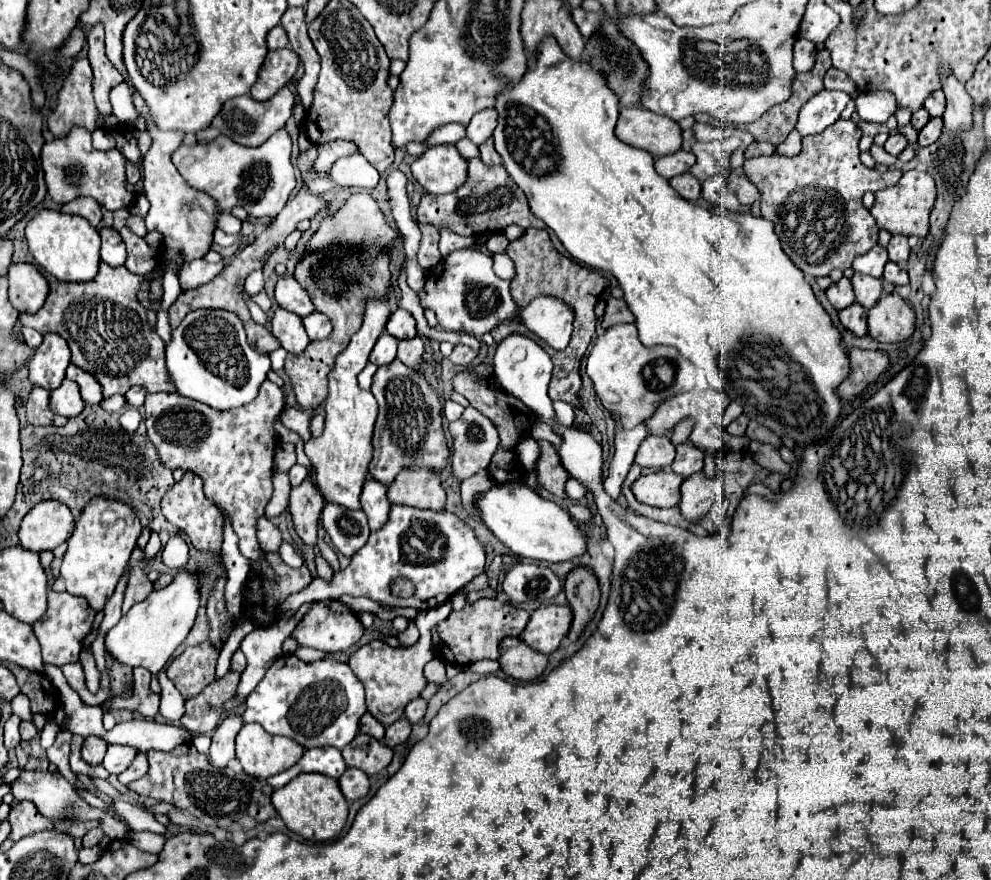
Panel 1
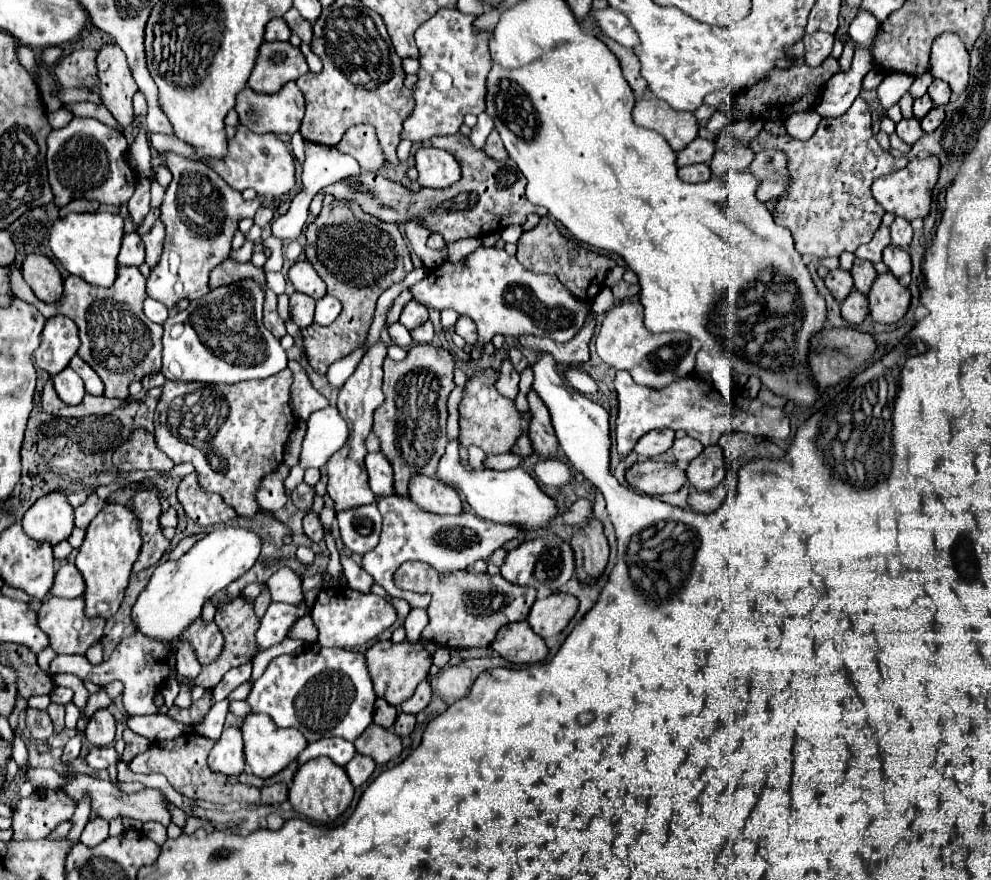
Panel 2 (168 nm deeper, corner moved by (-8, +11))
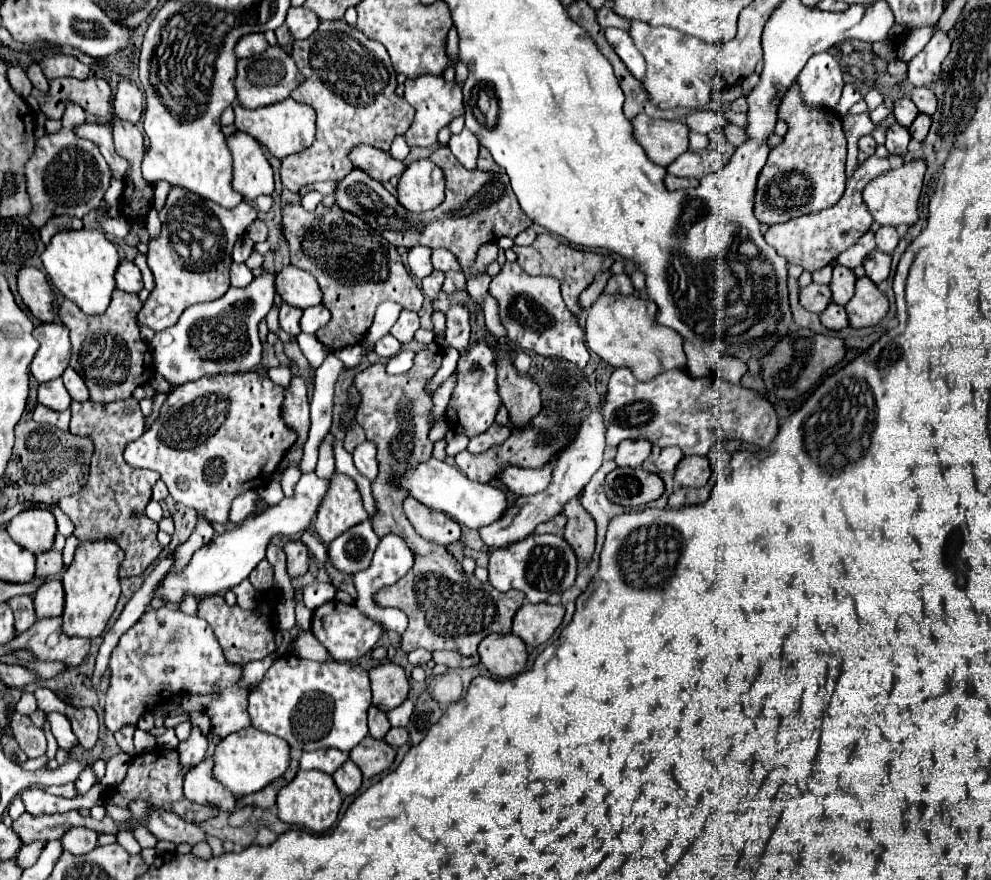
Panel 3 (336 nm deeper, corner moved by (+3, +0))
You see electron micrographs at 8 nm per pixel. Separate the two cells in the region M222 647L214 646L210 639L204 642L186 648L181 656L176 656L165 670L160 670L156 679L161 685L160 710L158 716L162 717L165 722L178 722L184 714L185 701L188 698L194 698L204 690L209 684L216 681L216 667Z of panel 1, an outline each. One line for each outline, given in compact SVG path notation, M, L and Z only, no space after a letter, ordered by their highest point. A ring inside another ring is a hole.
M210 639L186 648L165 669L167 677L179 690L185 701L194 698L209 684L216 681L216 667L222 647L214 646Z
M160 670L156 677L162 688L158 716L168 723L178 722L186 710L185 699L169 680L165 670Z

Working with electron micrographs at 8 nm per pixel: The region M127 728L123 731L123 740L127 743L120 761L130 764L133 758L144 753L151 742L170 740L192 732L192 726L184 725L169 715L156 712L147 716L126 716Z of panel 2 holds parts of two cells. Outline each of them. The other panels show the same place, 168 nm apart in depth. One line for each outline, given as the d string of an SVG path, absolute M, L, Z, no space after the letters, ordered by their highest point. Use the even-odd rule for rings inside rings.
M156 712L147 716L131 715L126 716L127 728L142 735L149 742L158 742L180 737L181 735L192 732L192 726L184 725L169 715Z
M125 728L122 736L124 742L127 743L125 750L120 761L124 761L126 764L130 764L133 758L140 753L144 753L151 746L151 742L148 739L143 738L142 735L137 735L129 728Z

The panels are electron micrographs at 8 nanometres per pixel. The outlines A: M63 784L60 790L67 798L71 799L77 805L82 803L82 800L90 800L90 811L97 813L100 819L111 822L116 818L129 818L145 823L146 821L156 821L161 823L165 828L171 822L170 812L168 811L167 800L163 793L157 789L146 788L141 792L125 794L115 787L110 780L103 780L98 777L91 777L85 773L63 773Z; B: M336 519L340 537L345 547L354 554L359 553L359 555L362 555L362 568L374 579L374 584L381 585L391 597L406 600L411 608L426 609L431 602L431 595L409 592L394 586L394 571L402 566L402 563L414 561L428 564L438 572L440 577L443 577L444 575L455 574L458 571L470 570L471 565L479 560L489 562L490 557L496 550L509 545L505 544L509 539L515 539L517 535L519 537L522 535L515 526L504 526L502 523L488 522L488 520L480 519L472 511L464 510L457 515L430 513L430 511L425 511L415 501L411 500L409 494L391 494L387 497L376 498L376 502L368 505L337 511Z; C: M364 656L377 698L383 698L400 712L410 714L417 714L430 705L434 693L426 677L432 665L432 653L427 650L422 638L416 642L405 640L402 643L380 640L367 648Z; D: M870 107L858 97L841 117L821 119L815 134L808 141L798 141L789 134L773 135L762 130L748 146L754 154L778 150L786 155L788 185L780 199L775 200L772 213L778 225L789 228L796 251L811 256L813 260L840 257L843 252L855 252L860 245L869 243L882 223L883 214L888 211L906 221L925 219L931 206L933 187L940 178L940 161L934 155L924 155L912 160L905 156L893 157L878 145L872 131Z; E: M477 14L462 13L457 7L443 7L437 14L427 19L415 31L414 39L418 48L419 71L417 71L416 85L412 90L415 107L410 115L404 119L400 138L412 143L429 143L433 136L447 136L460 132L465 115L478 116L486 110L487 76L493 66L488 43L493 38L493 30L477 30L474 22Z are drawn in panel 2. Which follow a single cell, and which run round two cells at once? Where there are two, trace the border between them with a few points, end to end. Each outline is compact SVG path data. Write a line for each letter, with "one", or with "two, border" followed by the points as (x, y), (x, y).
A: one
B: two, border (376, 502), (381, 516), (381, 530), (377, 543), (362, 556)
C: two, border (425, 680), (415, 688), (414, 692), (399, 708)
D: two, border (909, 161), (898, 170), (880, 176), (870, 186), (872, 196), (885, 211)
E: one

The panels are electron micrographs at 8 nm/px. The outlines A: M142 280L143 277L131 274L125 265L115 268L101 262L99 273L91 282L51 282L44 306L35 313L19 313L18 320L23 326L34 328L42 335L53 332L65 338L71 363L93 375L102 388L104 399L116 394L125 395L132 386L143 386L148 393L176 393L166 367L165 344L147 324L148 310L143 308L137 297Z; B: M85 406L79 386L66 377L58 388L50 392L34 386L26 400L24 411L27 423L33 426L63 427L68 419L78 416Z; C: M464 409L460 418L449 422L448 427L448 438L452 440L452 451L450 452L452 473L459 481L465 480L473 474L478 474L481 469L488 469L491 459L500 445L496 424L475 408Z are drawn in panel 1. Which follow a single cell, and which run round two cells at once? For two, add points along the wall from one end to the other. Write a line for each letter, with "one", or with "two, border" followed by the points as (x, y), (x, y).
A: one
B: two, border (49, 392), (47, 397), (49, 408), (67, 419)
C: one

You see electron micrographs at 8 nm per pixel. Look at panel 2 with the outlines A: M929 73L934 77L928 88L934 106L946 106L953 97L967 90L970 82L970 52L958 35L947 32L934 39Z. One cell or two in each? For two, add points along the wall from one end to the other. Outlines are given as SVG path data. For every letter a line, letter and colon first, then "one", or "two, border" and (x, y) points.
A: two, border (934, 78), (944, 80), (948, 84), (953, 96)

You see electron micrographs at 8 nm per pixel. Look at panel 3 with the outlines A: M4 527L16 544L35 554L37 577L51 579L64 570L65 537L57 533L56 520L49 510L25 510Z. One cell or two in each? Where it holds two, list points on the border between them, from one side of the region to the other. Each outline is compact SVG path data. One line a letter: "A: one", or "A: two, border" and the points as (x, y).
A: two, border (57, 533), (54, 536), (53, 544), (46, 551), (35, 554)

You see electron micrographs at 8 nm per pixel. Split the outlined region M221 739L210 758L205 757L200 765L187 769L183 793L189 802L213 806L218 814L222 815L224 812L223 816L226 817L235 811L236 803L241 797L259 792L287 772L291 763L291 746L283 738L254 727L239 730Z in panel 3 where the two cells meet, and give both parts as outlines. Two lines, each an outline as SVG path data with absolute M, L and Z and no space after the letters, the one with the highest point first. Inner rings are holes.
M257 728L239 730L221 739L211 756L212 776L237 800L259 792L270 782L282 777L291 763L291 746L283 738L261 732Z
M205 757L200 765L187 769L183 780L183 793L189 802L197 805L213 806L218 814L226 817L235 811L237 798L225 790L212 776L212 758Z

